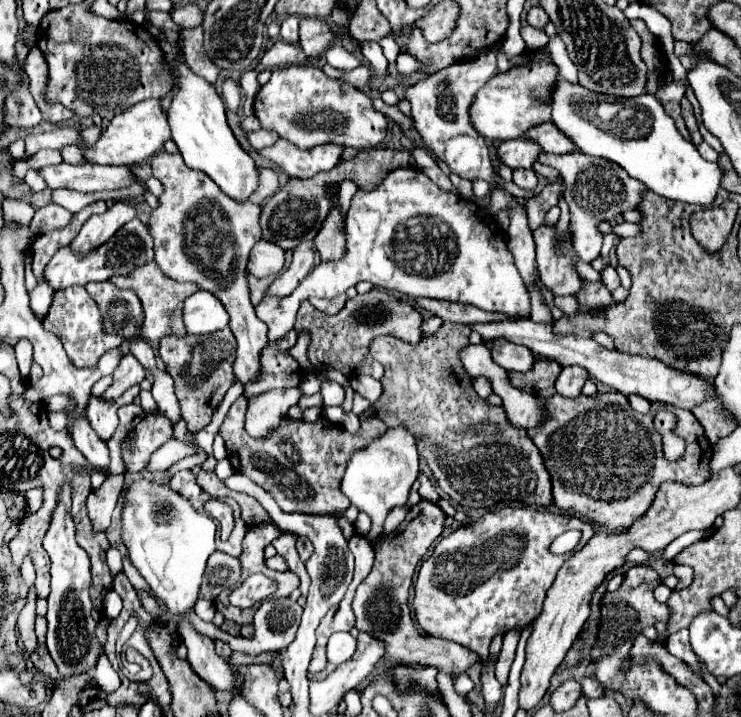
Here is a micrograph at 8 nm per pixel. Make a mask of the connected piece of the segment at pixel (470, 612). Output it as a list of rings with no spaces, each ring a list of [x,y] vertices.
[[[512,507],[486,513],[470,527],[450,533],[422,563],[414,585],[414,611],[420,627],[432,637],[456,641],[486,659],[496,633],[514,627],[524,629],[540,615],[544,595],[558,567],[574,553],[552,555],[550,543],[570,529],[582,531],[574,551],[580,551],[594,535],[592,525],[578,517]]]

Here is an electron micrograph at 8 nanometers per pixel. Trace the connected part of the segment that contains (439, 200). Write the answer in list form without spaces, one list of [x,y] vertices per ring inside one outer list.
[[[406,167],[392,171],[378,189],[374,191],[356,191],[352,197],[350,211],[346,215],[346,253],[338,261],[324,261],[314,267],[312,273],[296,287],[296,291],[284,299],[264,297],[256,305],[256,315],[268,325],[268,341],[276,341],[286,335],[296,321],[296,311],[302,301],[310,297],[334,299],[344,293],[348,287],[370,281],[376,287],[396,289],[410,297],[428,297],[428,299],[446,299],[460,301],[484,311],[498,311],[506,315],[524,315],[530,313],[528,291],[522,283],[522,277],[514,265],[514,257],[508,251],[506,235],[502,229],[494,227],[492,215],[468,199],[460,199],[454,193],[442,191],[422,169]]]

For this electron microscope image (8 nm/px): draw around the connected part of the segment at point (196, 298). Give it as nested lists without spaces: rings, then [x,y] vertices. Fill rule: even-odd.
[[[196,291],[184,301],[182,319],[188,335],[206,335],[228,325],[228,313],[224,305],[208,291]]]

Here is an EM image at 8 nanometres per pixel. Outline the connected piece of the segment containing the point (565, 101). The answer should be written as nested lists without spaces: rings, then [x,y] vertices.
[[[560,79],[552,93],[552,121],[582,153],[618,163],[630,177],[642,181],[660,197],[712,207],[716,193],[722,187],[724,169],[706,161],[696,145],[680,135],[672,117],[666,115],[654,95],[614,99]]]

